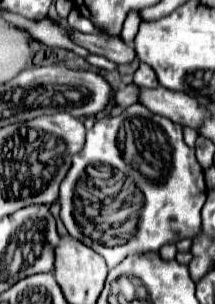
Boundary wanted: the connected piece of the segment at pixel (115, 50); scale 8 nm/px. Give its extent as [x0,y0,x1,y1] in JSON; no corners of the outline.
[68,30,136,64]

